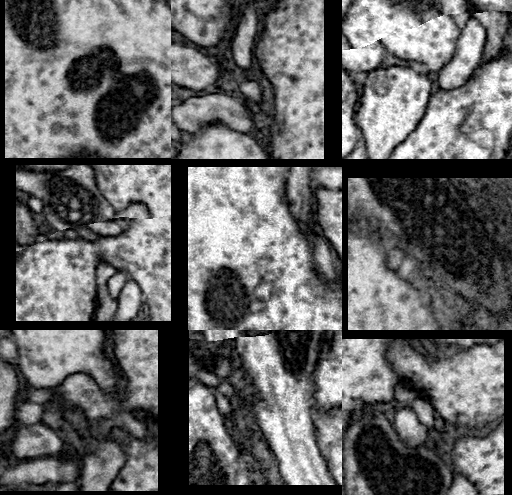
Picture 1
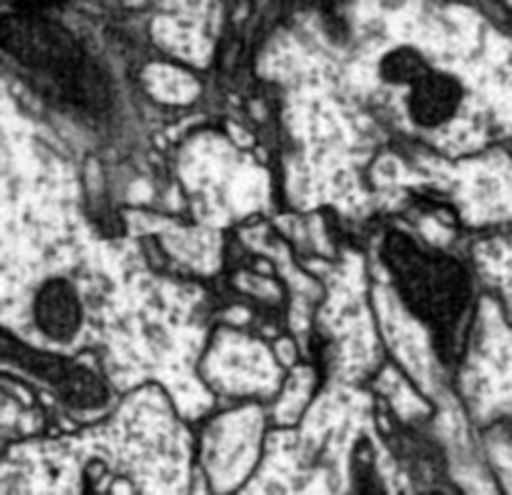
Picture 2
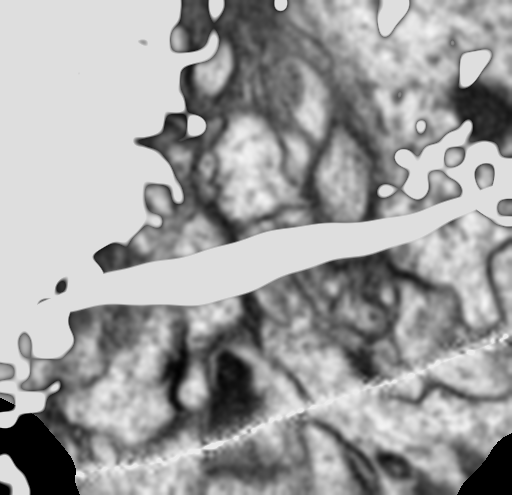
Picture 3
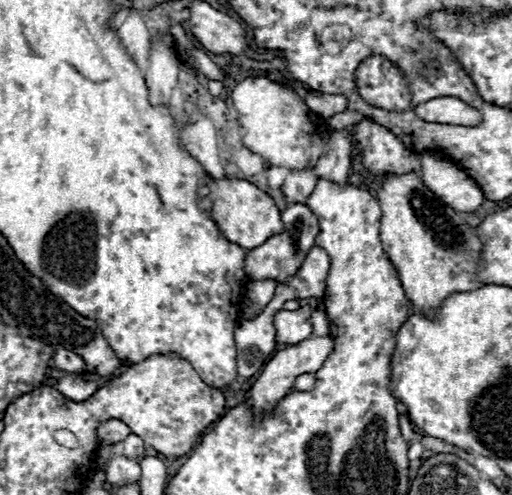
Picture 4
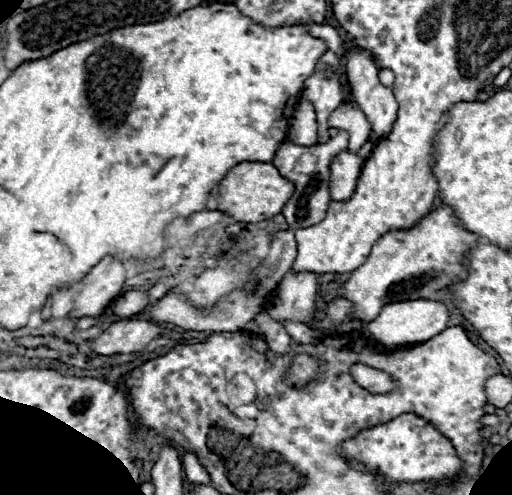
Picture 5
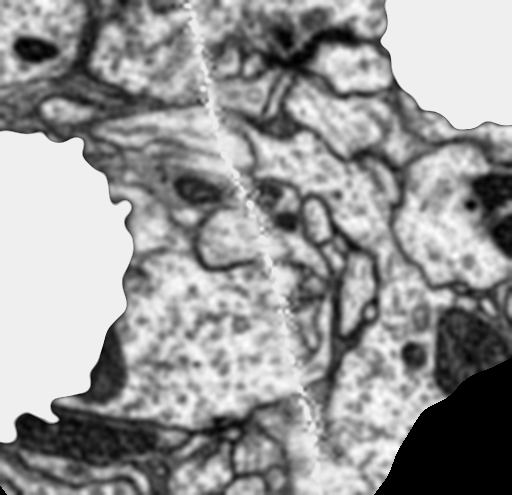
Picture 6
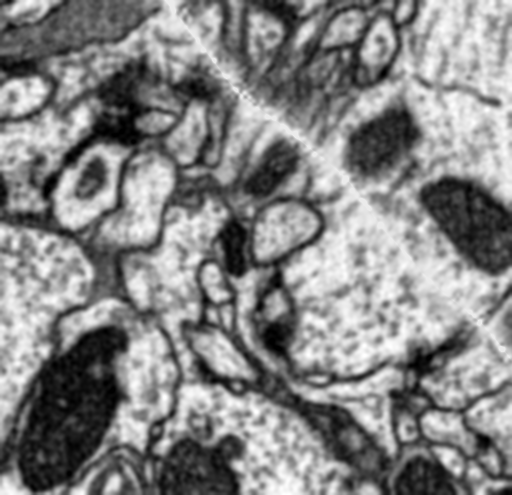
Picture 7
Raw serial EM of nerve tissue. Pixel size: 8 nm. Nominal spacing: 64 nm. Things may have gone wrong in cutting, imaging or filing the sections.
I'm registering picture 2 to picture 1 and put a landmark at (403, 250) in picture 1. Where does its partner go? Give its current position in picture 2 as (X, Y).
(28, 97)

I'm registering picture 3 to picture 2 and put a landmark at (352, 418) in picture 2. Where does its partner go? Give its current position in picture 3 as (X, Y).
(373, 435)

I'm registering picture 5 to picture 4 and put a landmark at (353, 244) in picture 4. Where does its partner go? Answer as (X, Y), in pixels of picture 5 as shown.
(359, 219)

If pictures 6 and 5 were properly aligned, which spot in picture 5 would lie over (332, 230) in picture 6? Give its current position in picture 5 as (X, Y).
(361, 168)

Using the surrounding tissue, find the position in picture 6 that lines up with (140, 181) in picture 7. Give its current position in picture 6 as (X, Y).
(308, 92)

